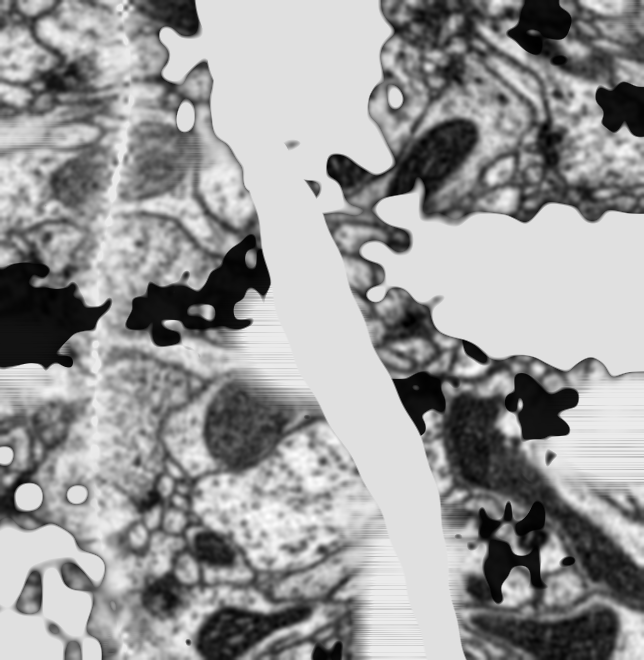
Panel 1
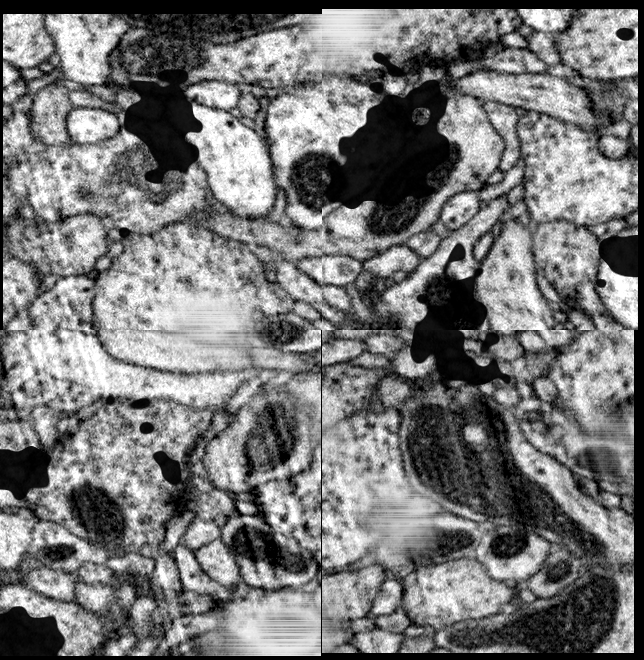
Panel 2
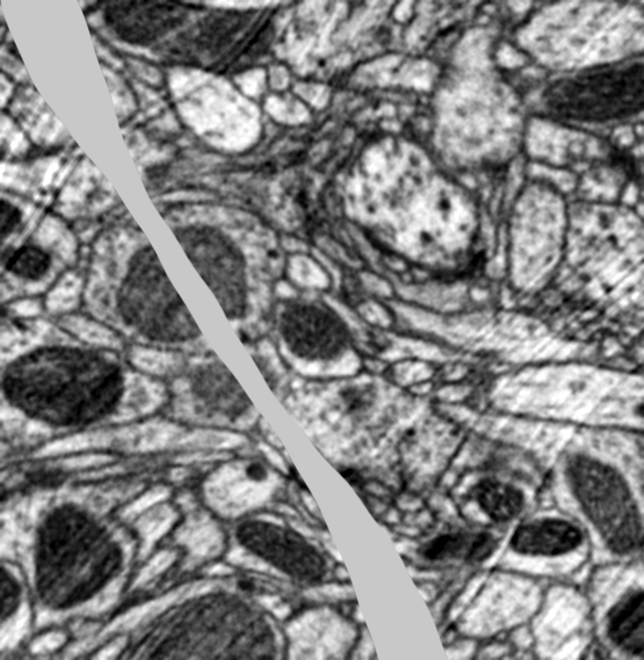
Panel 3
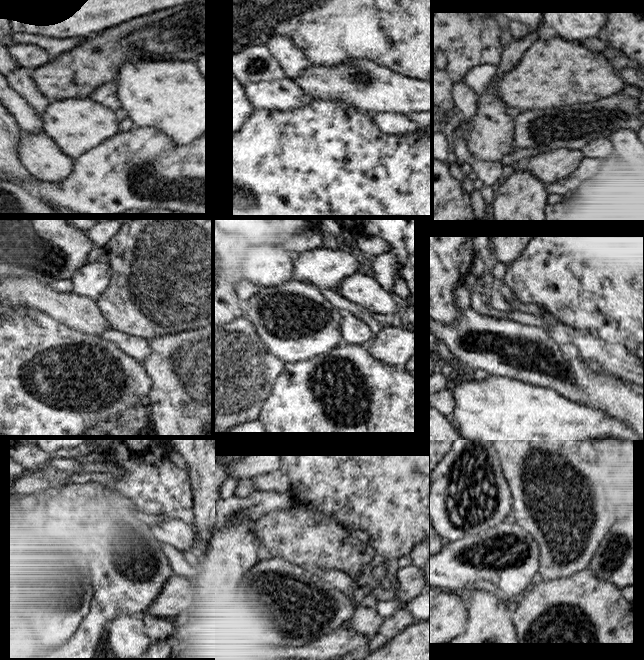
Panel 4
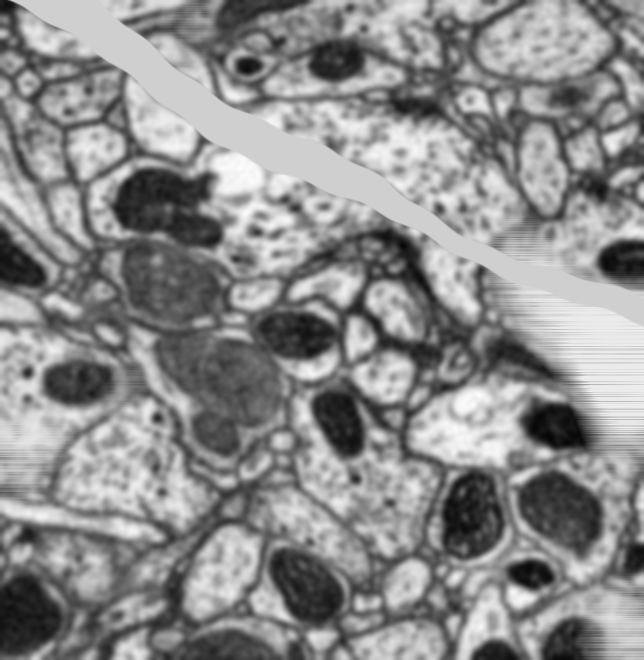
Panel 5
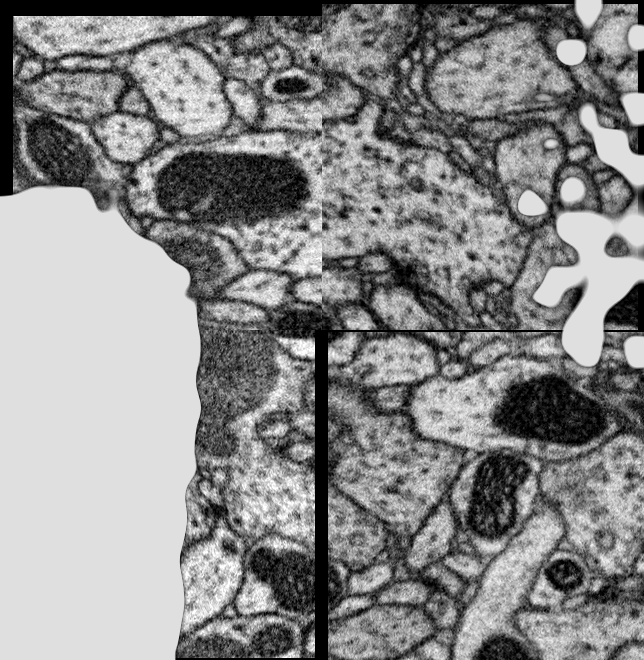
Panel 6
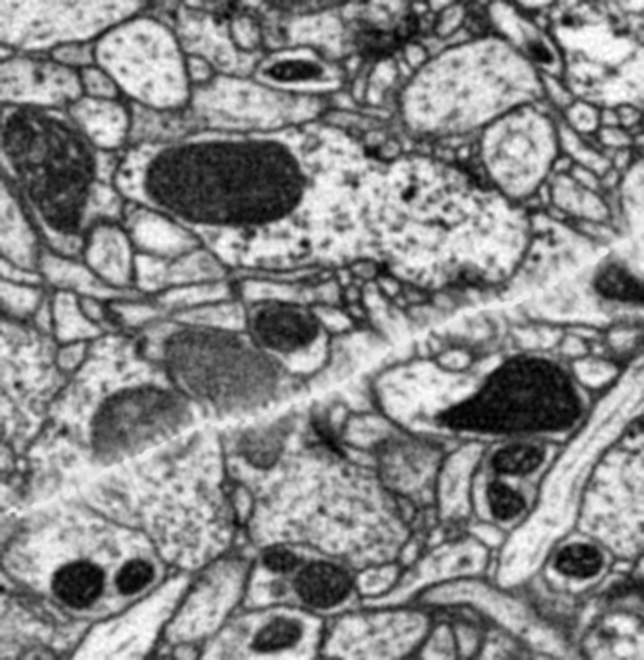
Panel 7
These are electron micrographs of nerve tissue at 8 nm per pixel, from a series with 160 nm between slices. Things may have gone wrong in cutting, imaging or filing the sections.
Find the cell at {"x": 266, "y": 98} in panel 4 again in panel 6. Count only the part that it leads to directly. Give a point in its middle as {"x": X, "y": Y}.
{"x": 247, "y": 103}

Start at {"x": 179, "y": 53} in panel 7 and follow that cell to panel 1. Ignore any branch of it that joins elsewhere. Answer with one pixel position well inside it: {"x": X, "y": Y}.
{"x": 231, "y": 174}

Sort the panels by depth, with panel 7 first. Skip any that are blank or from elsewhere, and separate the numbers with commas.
7, 6, 5, 4, 3, 2, 1

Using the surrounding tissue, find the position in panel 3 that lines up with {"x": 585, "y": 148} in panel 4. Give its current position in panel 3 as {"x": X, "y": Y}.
{"x": 605, "y": 131}

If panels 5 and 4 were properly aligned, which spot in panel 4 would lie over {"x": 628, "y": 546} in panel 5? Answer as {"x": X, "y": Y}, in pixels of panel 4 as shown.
{"x": 619, "y": 533}

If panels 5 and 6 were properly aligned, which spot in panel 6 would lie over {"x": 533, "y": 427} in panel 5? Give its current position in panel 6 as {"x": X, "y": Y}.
{"x": 555, "y": 419}

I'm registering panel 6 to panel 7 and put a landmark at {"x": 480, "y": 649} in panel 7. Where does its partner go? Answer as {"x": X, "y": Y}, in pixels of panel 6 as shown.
{"x": 467, "y": 652}

